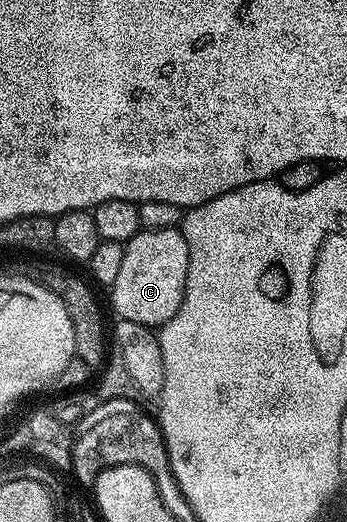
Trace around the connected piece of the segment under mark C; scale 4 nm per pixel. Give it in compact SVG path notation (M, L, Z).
M148 228L139 230L124 245L124 262L116 282L109 285L114 316L128 322L140 322L146 328L157 329L167 324L180 310L188 278L188 242L178 228Z

